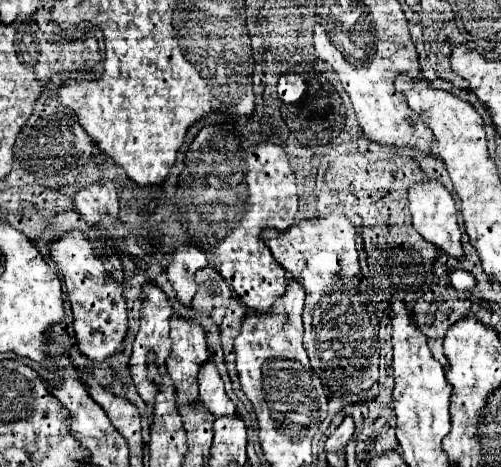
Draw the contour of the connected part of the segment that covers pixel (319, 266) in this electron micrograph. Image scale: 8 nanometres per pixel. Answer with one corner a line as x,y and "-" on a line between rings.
336,208
328,218
302,220
286,232
264,230
262,240
268,244
274,260
294,278
306,292
304,306
304,348
310,356
312,370
320,376
324,386
340,396
358,394
362,390
370,390
374,382
378,382
378,360
380,360
380,344
378,344
378,316
368,300
368,282
362,276
356,252
356,232
352,222
344,216
344,208

